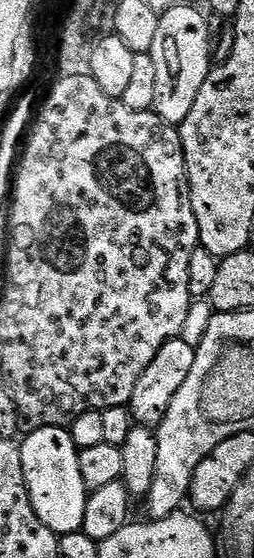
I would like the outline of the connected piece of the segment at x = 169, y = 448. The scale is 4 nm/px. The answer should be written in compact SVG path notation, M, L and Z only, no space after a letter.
M201 342L195 347L195 364L191 364L191 373L187 375L187 380L183 380L183 388L175 392L175 400L171 400L171 408L167 408L167 416L163 416L160 426L156 427L159 460L155 460L155 478L151 480L151 488L146 497L149 499L145 502L150 519L166 518L178 513L184 507L181 505L186 505L189 481L191 476L195 476L195 468L199 468L201 461L211 456L213 449L218 444L223 444L223 440L231 440L233 430L225 426L203 424L199 398L201 398L205 374L209 370L207 358L209 358L207 344Z

